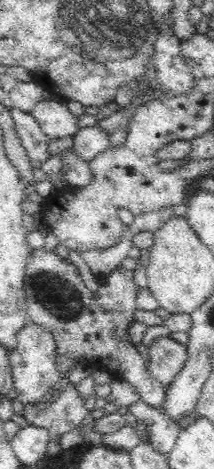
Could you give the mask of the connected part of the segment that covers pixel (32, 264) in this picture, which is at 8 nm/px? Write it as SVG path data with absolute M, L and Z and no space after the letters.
M34 249L28 256L24 279L27 315L54 334L63 372L67 373L81 359L90 366L92 363L107 364L112 375L131 384L136 399L157 409L161 405L165 386L153 377L147 368L147 359L139 355L128 336L128 327L138 308L135 301L140 288L135 283L134 268L118 266L101 279L101 297L95 299L81 276L66 260L53 252Z

